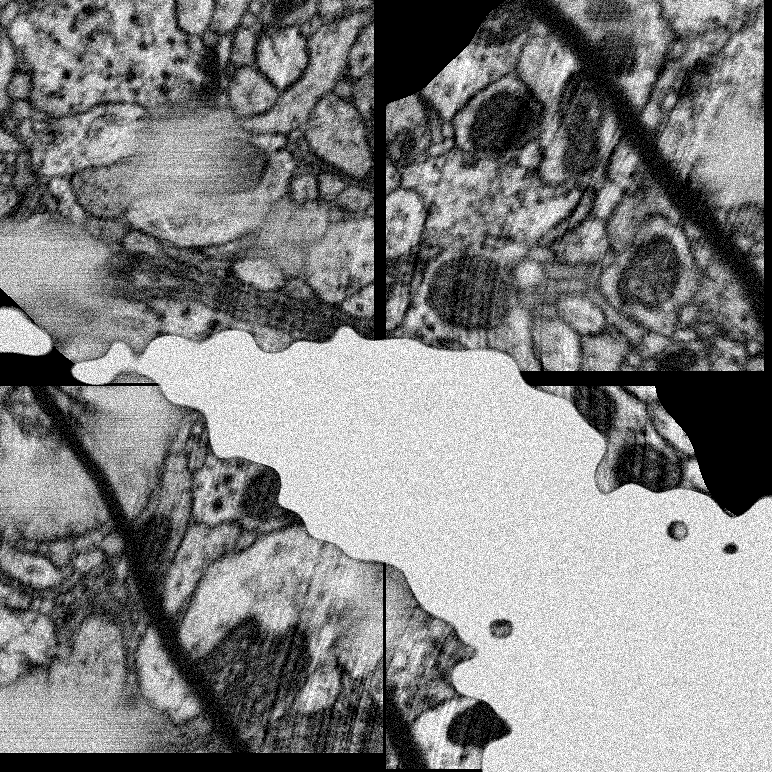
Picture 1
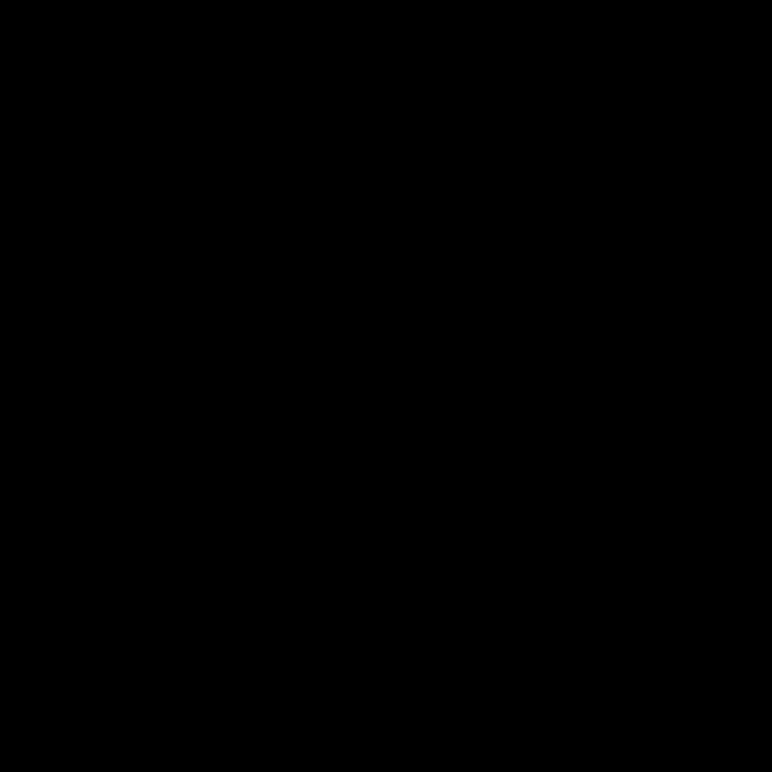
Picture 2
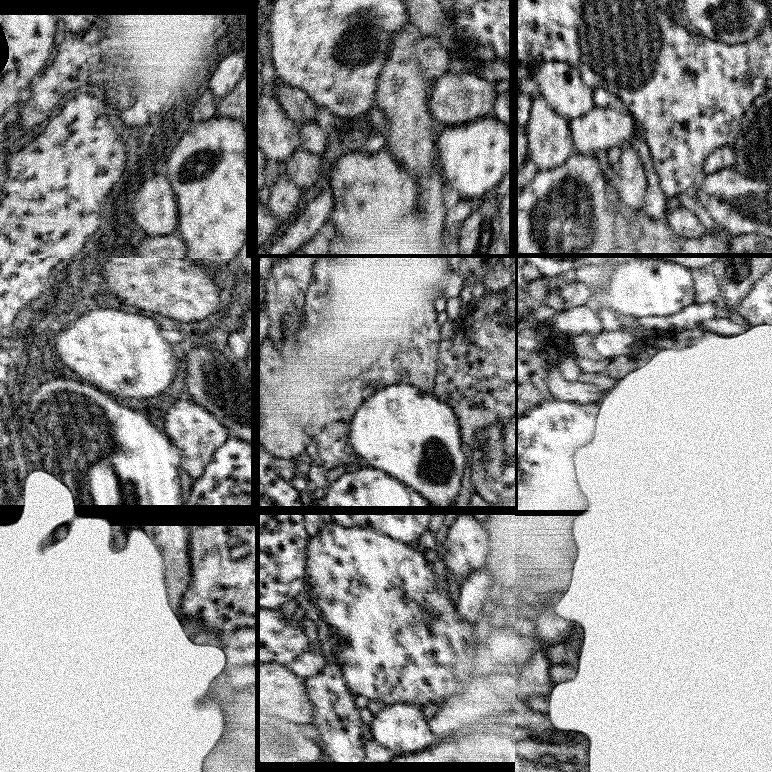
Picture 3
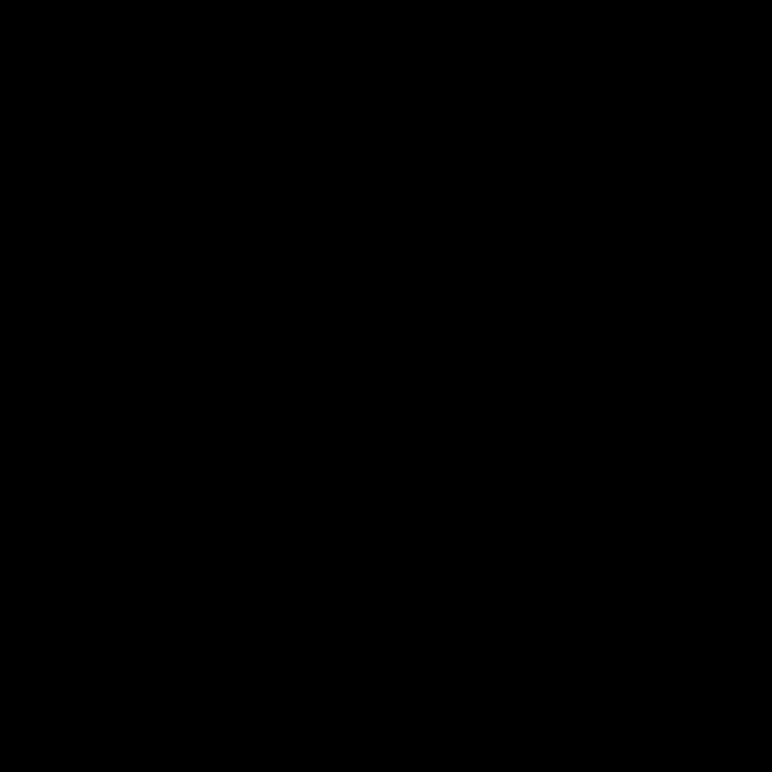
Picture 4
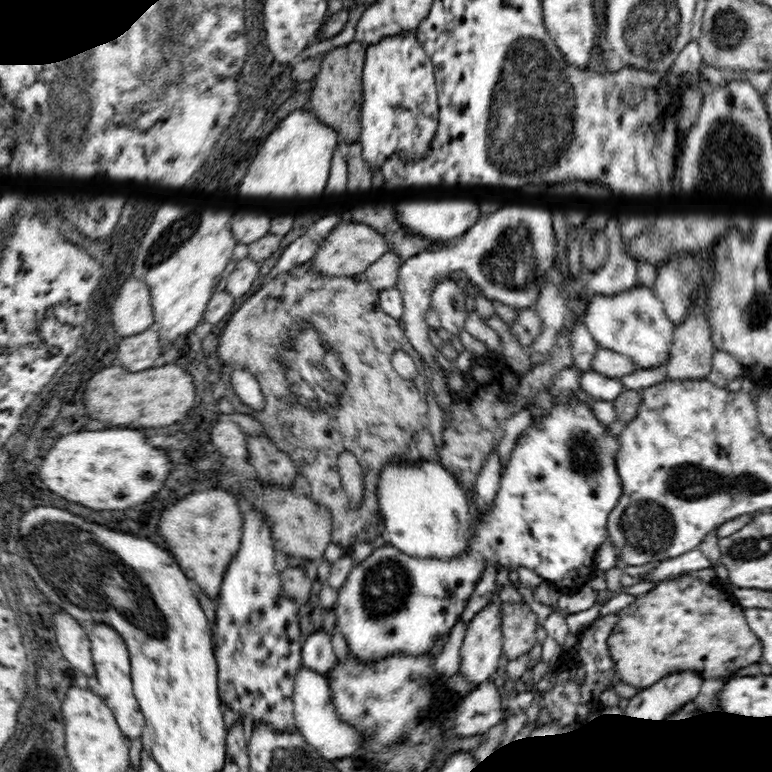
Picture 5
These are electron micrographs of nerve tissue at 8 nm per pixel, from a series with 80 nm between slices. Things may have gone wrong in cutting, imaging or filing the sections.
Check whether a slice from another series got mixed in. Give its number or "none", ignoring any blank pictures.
none

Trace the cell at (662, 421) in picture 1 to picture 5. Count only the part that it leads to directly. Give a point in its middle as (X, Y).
(764, 696)

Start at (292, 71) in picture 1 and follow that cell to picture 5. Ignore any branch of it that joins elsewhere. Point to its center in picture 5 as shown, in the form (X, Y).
(442, 209)

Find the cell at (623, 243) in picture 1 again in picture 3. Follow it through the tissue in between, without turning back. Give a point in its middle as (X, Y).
(655, 240)

